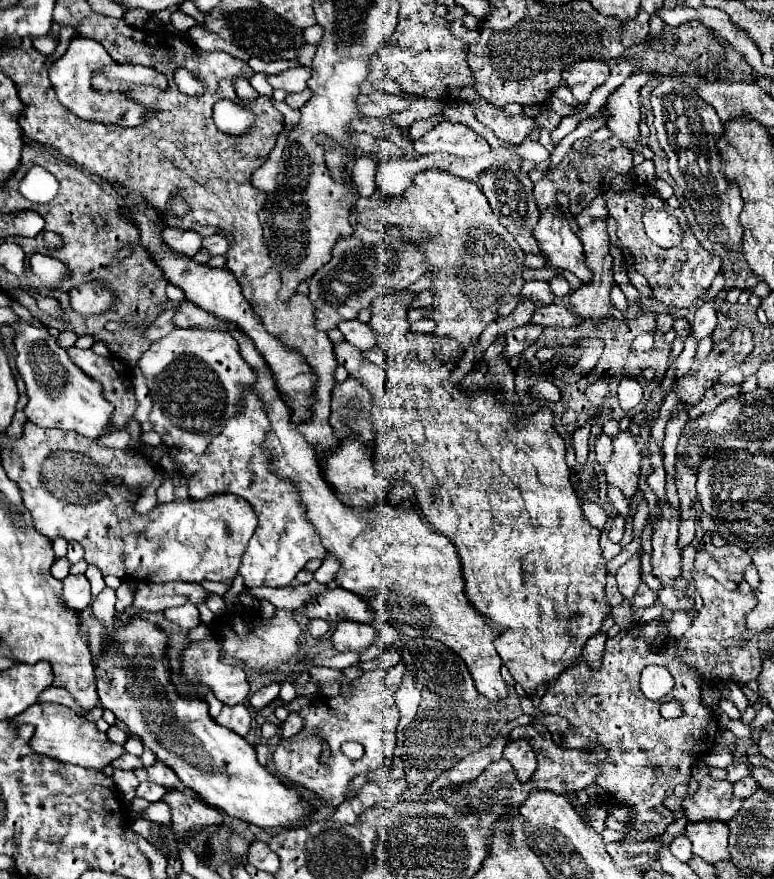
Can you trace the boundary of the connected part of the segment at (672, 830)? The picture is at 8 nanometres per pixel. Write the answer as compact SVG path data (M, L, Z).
M678 818L678 820L674 820L674 822L668 826L668 830L662 834L664 846L670 846L670 842L672 842L678 834L682 834L682 832L684 832L686 824L688 824L688 820L686 820L686 818Z

